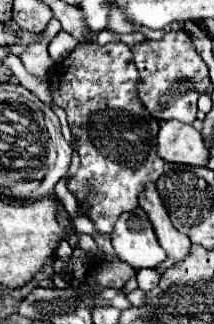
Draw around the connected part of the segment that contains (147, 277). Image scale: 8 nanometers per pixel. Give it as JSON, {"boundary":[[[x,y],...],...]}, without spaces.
{"boundary":[[[140,269],[137,271],[138,287],[143,291],[151,291],[159,283],[159,273],[155,269]]]}

